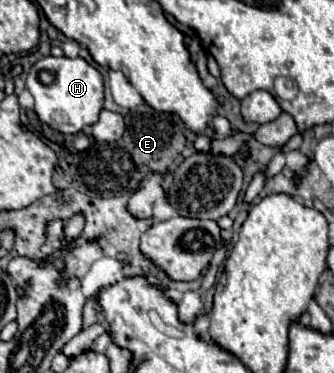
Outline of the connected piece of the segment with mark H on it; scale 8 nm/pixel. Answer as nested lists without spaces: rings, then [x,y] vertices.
[[[44,57],[30,67],[26,87],[34,97],[34,111],[42,123],[60,133],[80,133],[84,127],[98,121],[104,103],[102,75],[82,57]]]

